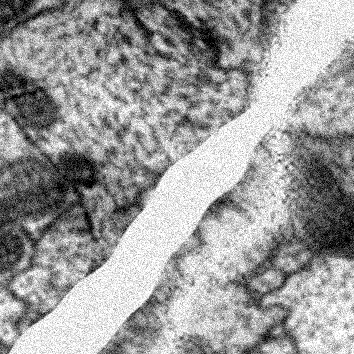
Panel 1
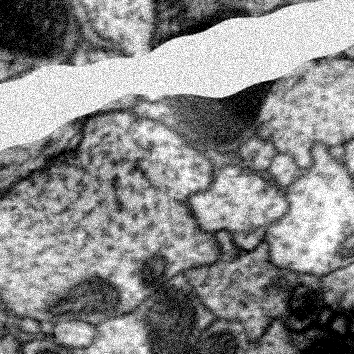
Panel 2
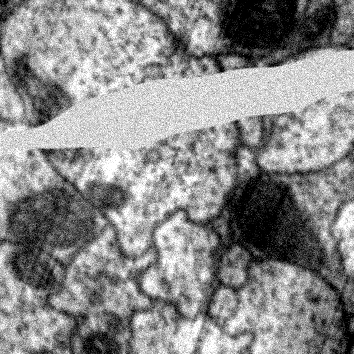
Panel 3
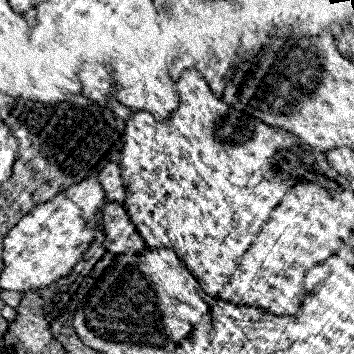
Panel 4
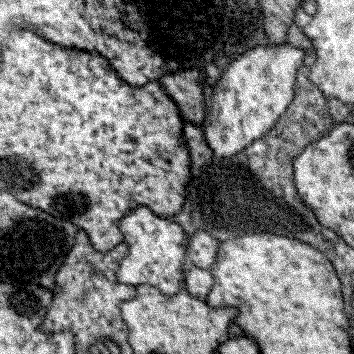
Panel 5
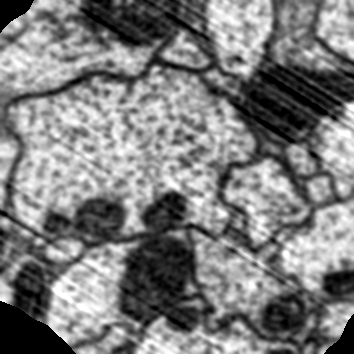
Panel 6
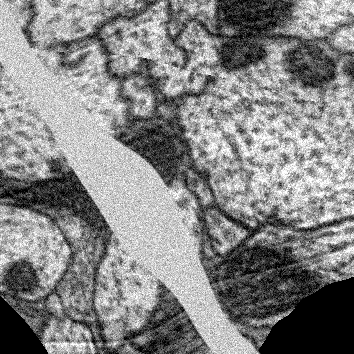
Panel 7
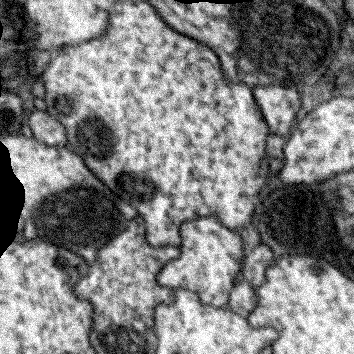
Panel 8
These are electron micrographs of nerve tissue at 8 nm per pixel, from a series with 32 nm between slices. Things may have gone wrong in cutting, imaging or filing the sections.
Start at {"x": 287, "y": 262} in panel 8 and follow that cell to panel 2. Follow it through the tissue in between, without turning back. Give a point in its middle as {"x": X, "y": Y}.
{"x": 312, "y": 99}

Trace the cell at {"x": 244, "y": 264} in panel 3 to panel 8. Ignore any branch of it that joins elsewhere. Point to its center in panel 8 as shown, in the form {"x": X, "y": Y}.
{"x": 255, "y": 267}

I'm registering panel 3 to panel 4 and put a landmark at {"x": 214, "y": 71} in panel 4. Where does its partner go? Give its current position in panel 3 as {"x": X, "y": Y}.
{"x": 105, "y": 246}

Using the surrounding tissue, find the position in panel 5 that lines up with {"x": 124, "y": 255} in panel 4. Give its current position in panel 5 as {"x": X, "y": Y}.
{"x": 185, "y": 69}

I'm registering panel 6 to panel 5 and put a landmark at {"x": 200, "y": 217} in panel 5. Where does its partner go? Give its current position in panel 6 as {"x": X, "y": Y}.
{"x": 277, "y": 132}

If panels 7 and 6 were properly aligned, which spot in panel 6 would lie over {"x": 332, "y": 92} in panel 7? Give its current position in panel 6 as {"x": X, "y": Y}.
{"x": 78, "y": 198}

